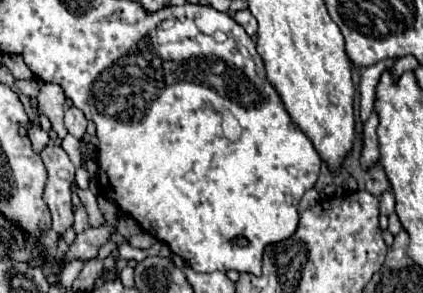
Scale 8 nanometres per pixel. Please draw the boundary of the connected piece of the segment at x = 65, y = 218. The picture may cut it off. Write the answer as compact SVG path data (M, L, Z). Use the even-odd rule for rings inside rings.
M47 145L41 151L41 159L49 173L43 197L53 217L53 229L63 235L73 223L71 211L71 183L75 181L75 167L61 145Z

